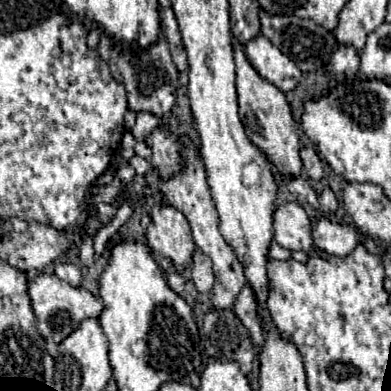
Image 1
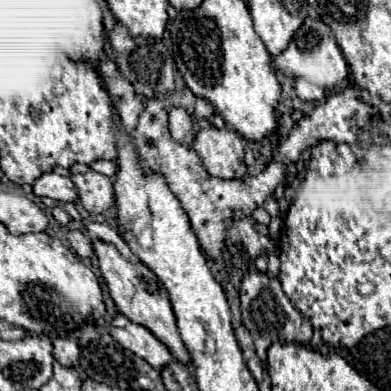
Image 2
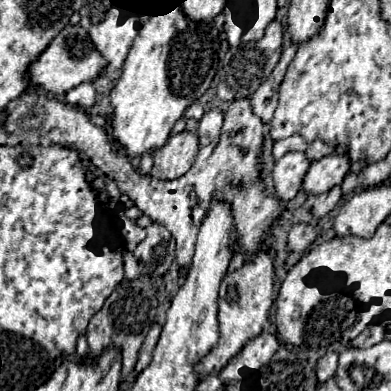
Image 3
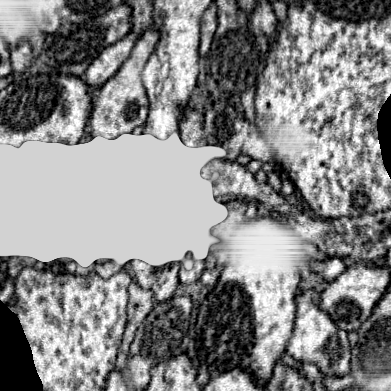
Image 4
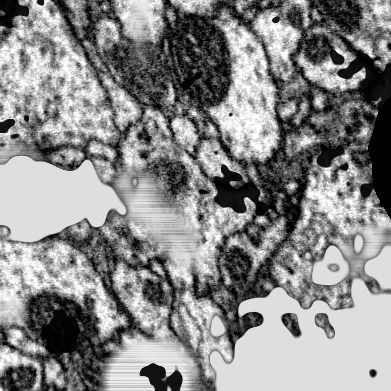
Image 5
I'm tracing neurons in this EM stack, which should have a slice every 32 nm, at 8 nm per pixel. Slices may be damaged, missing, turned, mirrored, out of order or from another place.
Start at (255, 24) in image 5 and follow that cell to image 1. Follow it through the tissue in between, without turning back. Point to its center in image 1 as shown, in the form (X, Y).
(80, 369)

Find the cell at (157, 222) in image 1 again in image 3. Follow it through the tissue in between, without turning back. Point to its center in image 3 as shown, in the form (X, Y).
(173, 160)

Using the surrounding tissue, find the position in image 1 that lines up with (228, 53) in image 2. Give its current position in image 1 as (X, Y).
(141, 328)

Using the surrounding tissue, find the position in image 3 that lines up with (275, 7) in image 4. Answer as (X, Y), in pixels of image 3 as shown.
(87, 354)

